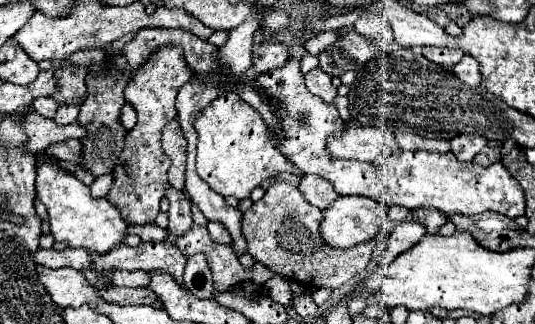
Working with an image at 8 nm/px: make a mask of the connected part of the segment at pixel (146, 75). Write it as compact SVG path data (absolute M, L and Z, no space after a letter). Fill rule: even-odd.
M162 47L154 53L132 77L134 81L126 85L126 101L134 107L138 121L126 133L126 147L120 155L118 165L112 171L112 187L106 199L118 207L122 219L128 225L154 225L154 219L160 213L160 199L168 187L168 167L170 157L160 147L160 137L164 125L176 117L174 99L184 83L192 79L192 71L186 67L180 47Z

